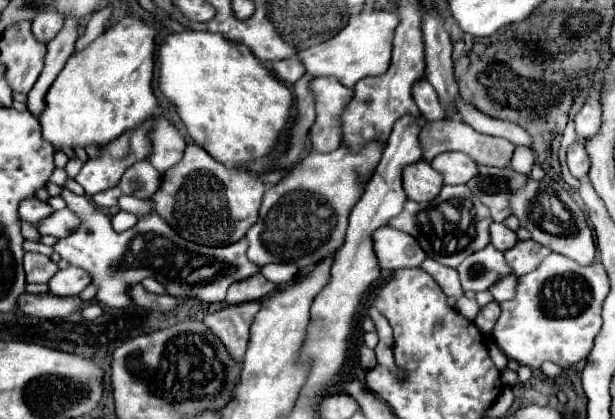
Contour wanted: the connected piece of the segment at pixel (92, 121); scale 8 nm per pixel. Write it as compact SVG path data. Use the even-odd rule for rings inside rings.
M123 17L113 29L99 35L83 51L73 53L45 95L45 109L39 117L43 139L49 141L55 149L63 149L63 147L75 149L75 147L87 147L87 145L105 147L107 143L117 139L121 133L141 127L157 107L157 97L151 87L155 35L157 31L145 25L141 19Z

